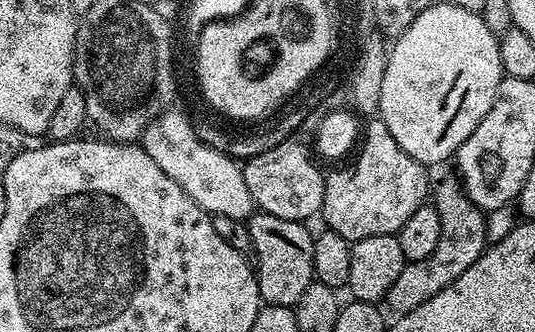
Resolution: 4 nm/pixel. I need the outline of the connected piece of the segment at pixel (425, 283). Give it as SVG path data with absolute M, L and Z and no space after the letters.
M459 178L444 179L437 187L435 184L430 191L430 202L438 209L438 217L442 220L442 237L430 257L413 263L405 262L402 273L398 273L394 285L390 285L386 303L398 315L413 311L423 301L430 301L434 293L442 293L442 289L454 285L454 281L458 281L458 277L462 277L462 273L466 273L466 269L470 269L470 265L478 261L488 243L485 212L474 205L474 201L470 201Z

